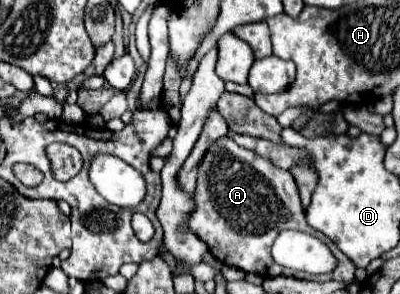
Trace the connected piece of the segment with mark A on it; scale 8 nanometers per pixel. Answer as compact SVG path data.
M230 135L218 139L202 159L200 169L198 169L196 203L198 203L198 209L190 219L190 229L208 245L210 253L220 263L242 269L244 273L258 271L256 275L272 275L272 277L284 275L284 269L278 267L270 257L270 247L282 229L304 231L304 233L310 233L314 237L326 241L326 237L320 231L312 229L306 223L300 197L296 197L296 181L294 181L292 173L276 167L272 161L268 161L266 157L260 157L258 153L254 153L250 149L238 147Z

